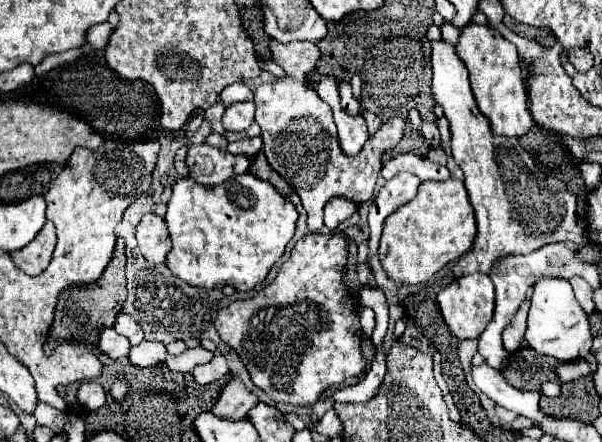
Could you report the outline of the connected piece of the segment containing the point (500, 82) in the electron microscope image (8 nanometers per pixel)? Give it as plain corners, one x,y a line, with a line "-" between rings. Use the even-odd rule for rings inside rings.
469,22
455,46
457,56
463,60
465,68
469,70
469,82
473,96
477,100
479,110
491,120
493,134
503,136
523,136
533,128
533,118
529,114
527,106
527,94
525,84
521,78
519,68
519,54
515,50
515,44
507,42
495,28

